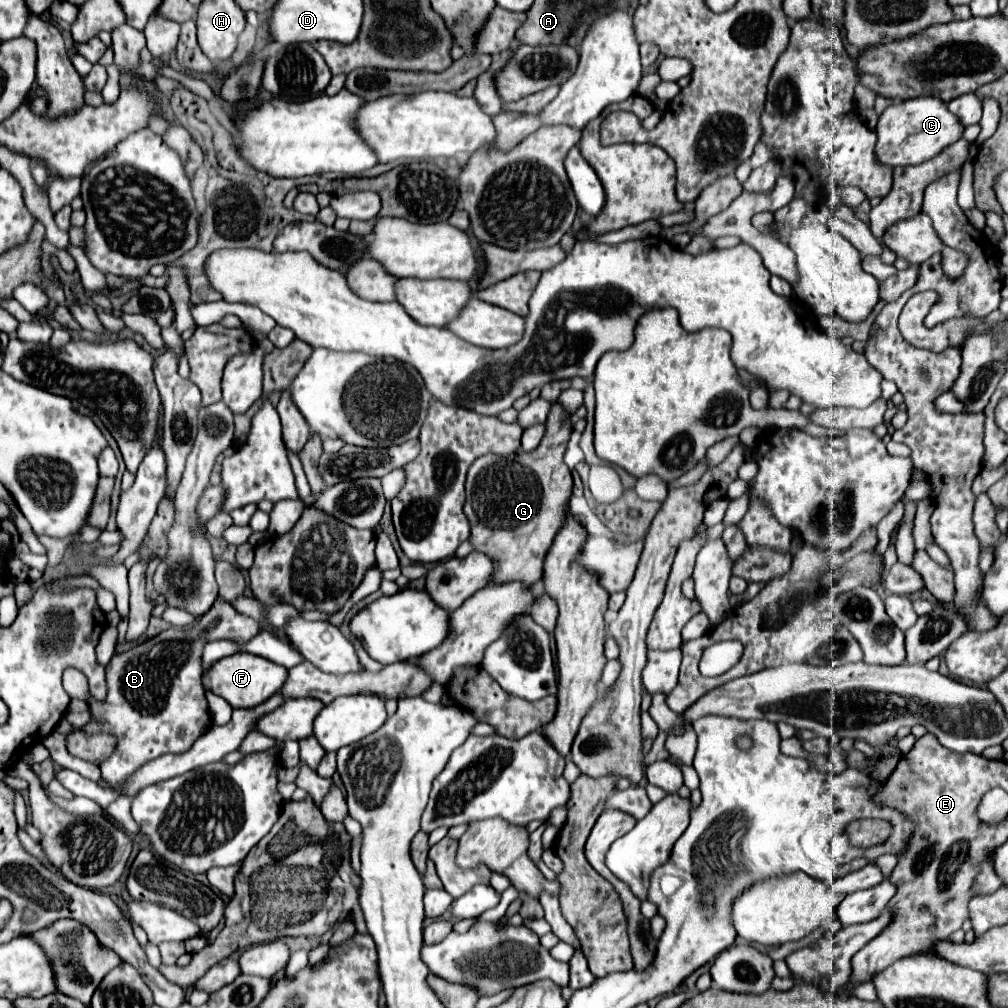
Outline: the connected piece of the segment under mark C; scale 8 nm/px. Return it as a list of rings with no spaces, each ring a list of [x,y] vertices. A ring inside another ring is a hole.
[[[912,98],[900,104],[888,106],[876,126],[876,158],[888,166],[912,166],[934,158],[946,146],[962,138],[964,126],[960,120],[946,108],[946,102],[938,98]]]

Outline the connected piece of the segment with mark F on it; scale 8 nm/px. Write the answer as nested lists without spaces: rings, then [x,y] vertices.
[[[238,652],[228,658],[218,660],[204,676],[204,688],[212,690],[214,694],[222,696],[232,708],[254,708],[256,704],[262,704],[272,694],[280,692],[288,678],[288,670],[284,666],[278,666],[274,662],[268,662],[266,658]]]

